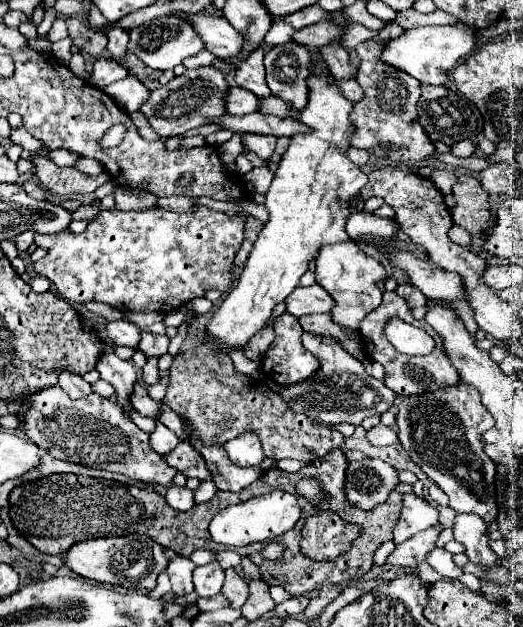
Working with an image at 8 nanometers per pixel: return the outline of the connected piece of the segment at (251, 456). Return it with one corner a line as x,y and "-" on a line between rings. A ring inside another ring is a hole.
255,433
239,435
239,437
231,439
231,441
227,441
223,447
227,449
229,459
233,463
237,463
239,467
255,467
265,459
259,437

